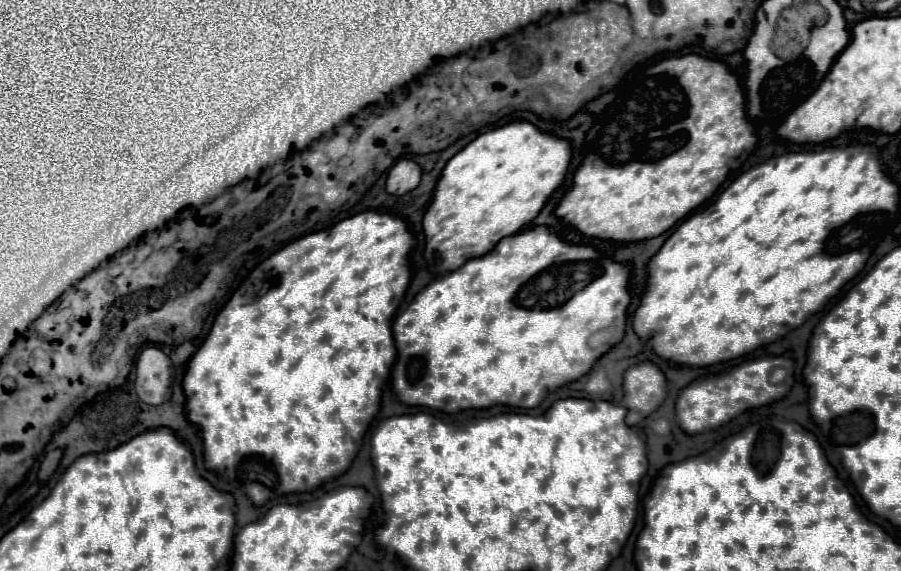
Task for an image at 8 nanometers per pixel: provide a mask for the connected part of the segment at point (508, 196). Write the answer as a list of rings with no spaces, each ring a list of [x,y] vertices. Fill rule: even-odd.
[[[528,121],[508,123],[504,127],[482,133],[460,153],[456,153],[442,171],[442,177],[434,191],[434,203],[424,213],[426,253],[438,255],[440,271],[454,271],[468,259],[490,253],[500,239],[518,233],[538,217],[550,195],[564,183],[570,159],[572,143],[568,139],[544,133]]]

